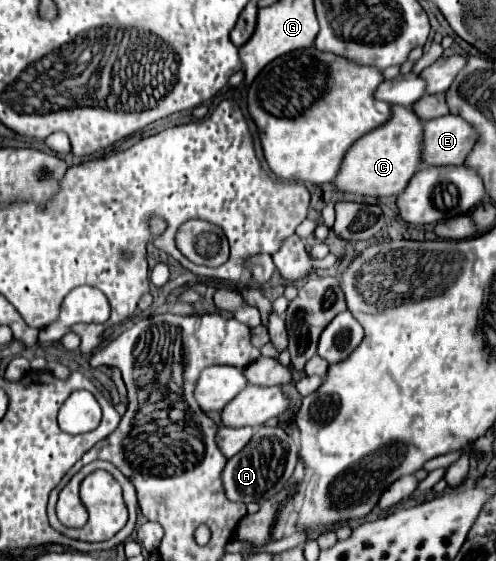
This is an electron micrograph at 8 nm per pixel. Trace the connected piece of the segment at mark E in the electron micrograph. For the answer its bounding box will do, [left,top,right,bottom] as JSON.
[424,114,478,166]

